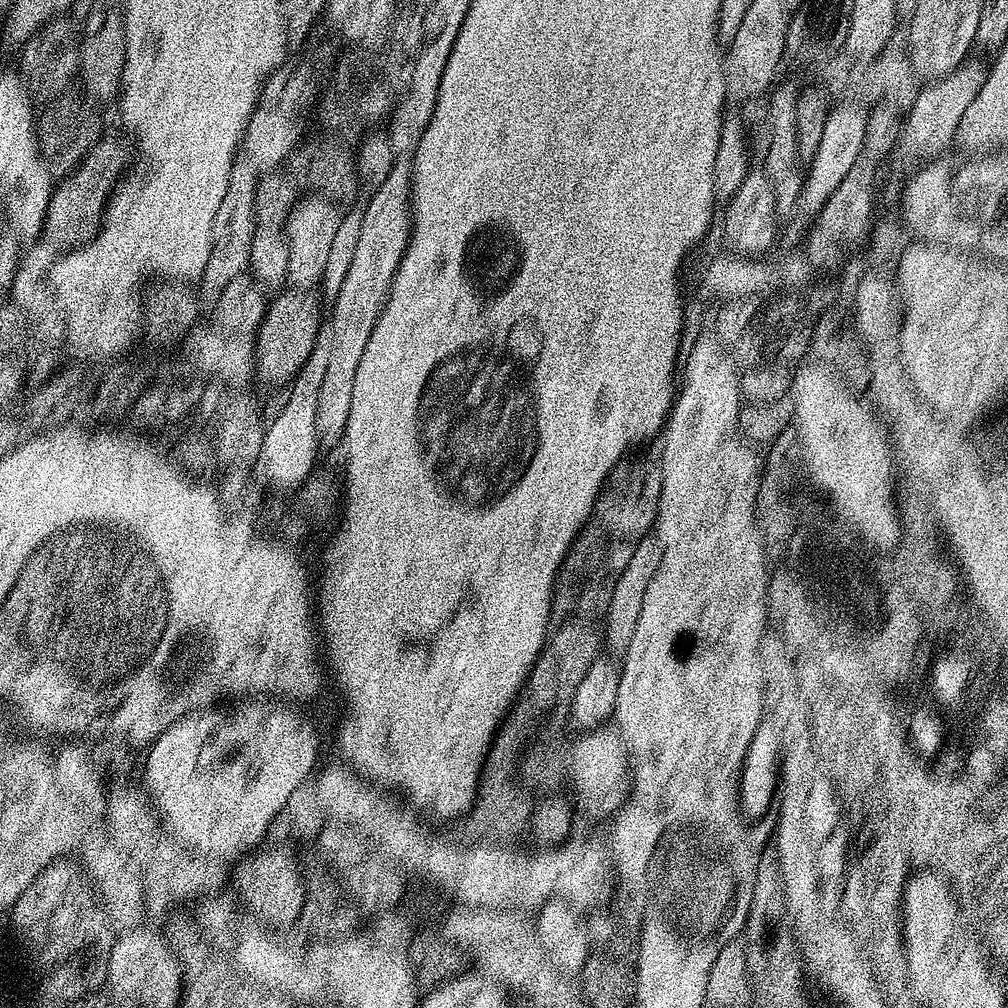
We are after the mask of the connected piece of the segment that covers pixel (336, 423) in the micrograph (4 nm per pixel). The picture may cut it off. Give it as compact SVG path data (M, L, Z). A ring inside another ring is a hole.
M396 162L386 180L367 199L363 205L362 231L359 232L350 270L343 279L337 300L330 304L332 315L328 321L332 327L332 348L318 393L316 418L319 443L328 448L336 443L339 445L344 439L350 418L350 402L354 398L354 374L358 374L362 350L366 350L366 342L370 342L370 334L382 314L392 289L392 280L408 249L408 239L412 237L411 167L407 163Z

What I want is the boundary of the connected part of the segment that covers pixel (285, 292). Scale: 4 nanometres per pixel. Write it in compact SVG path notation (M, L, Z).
M291 286L277 291L273 296L276 297L268 300L268 309L264 311L260 328L254 334L254 376L257 381L260 379L262 383L276 388L279 384L291 385L314 350L322 321L322 296L315 287Z

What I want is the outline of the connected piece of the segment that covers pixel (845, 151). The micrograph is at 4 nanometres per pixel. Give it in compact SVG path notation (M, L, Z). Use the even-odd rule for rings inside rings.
M839 105L833 107L827 116L825 129L822 130L821 145L814 158L808 162L803 182L796 203L795 217L802 220L817 219L835 187L846 178L863 157L863 135L866 128L867 111L859 105Z

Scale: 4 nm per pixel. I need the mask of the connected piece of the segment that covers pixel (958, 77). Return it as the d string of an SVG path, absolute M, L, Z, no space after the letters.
M965 62L953 70L948 76L942 76L924 85L917 91L912 107L907 109L906 119L902 124L902 152L908 156L924 156L936 158L947 153L948 148L957 139L962 114L970 107L970 102L982 90L986 75L985 65Z

